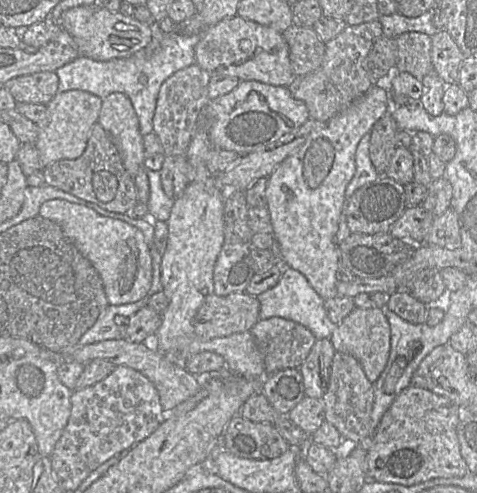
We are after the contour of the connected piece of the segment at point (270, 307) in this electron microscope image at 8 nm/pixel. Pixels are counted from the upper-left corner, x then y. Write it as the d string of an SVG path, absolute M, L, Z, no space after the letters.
M283 267L279 282L257 296L260 302L260 319L281 317L308 328L317 340L330 338L337 324L333 323L325 310L324 299L314 290L308 279L293 268Z

